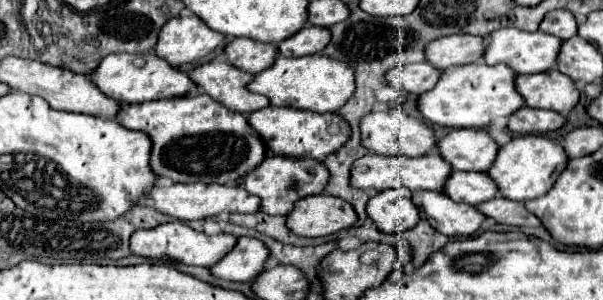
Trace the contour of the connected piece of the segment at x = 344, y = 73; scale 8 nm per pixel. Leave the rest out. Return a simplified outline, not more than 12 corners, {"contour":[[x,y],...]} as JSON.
{"contour":[[324,55],[278,57],[246,87],[274,107],[334,113],[354,71]]}

